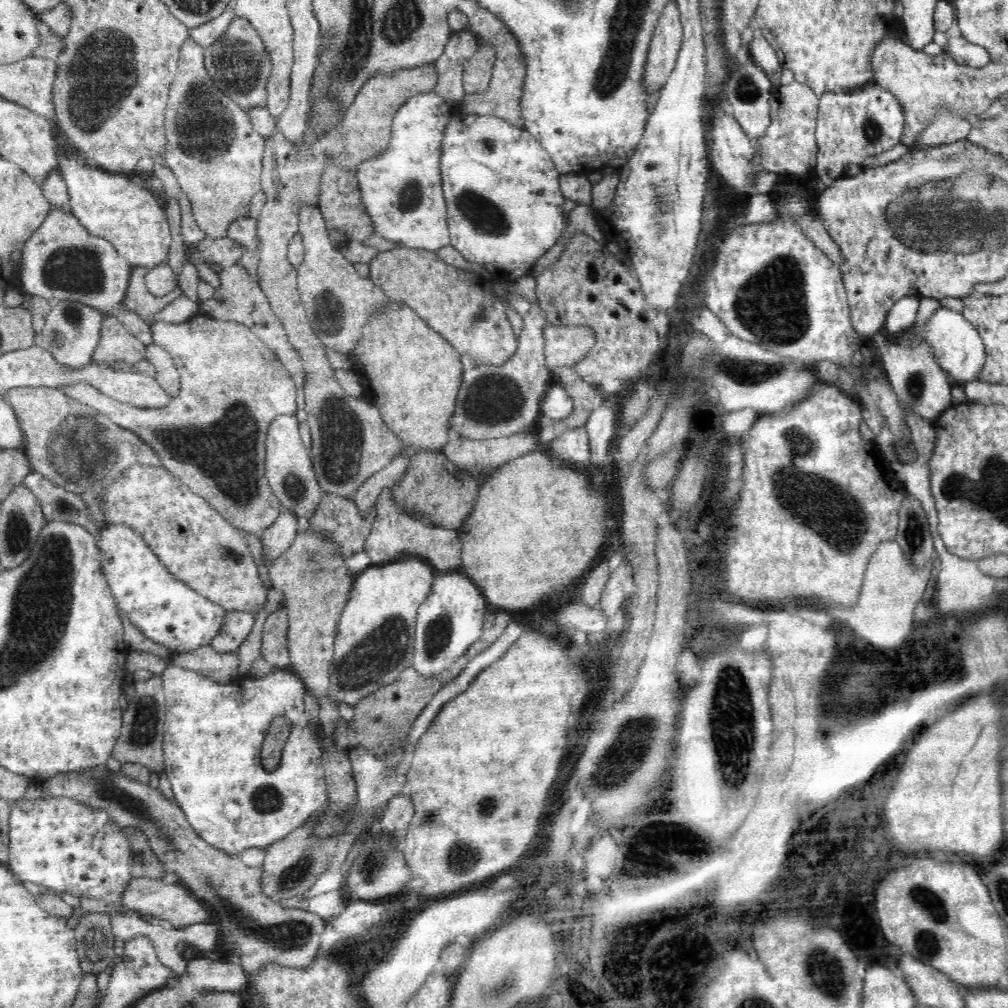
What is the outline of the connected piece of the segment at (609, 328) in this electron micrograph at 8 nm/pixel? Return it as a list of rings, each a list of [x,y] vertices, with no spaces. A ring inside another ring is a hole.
[[[569,205],[566,211],[566,228],[563,230],[561,237],[557,240],[557,243],[548,250],[546,254],[543,254],[531,270],[531,275],[536,277],[536,296],[538,297],[539,306],[546,315],[548,322],[553,325],[566,324],[566,325],[576,325],[584,327],[592,327],[594,329],[594,335],[596,335],[596,345],[590,350],[588,354],[578,362],[578,364],[572,364],[572,367],[576,369],[576,373],[584,379],[587,383],[598,387],[600,392],[600,383],[604,376],[611,376],[618,378],[626,383],[632,382],[639,378],[644,372],[648,371],[650,363],[654,362],[660,358],[660,354],[663,347],[660,345],[660,340],[658,334],[656,333],[656,328],[654,327],[654,318],[656,318],[656,311],[649,305],[649,302],[645,301],[644,293],[641,289],[640,281],[638,277],[634,276],[630,269],[623,264],[621,257],[618,255],[616,249],[614,249],[610,243],[609,239],[605,236],[602,227],[599,222],[595,219],[594,208],[590,206],[577,206]]]

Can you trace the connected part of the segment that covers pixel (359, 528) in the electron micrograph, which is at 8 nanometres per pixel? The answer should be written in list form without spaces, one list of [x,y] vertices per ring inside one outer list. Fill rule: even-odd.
[[[323,493],[316,510],[311,519],[300,520],[299,532],[302,530],[311,530],[321,536],[327,536],[332,542],[336,542],[340,549],[340,557],[347,559],[353,554],[364,550],[366,537],[370,534],[370,526],[373,524],[376,516],[376,506],[372,507],[363,517],[358,511],[358,506],[353,499],[347,499],[342,496]]]

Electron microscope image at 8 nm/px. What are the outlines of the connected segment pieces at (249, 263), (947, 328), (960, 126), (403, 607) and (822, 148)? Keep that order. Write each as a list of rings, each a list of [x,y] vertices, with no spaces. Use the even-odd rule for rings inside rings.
[[[241,217],[234,220],[228,226],[226,237],[234,239],[244,247],[244,256],[236,263],[246,267],[246,270],[250,273],[250,278],[258,283],[259,238],[257,238],[257,219]]]
[[[938,307],[938,310],[923,325],[912,325],[895,339],[885,335],[885,343],[896,346],[910,346],[914,340],[923,340],[932,347],[933,357],[940,368],[944,369],[952,386],[965,385],[966,382],[978,381],[986,360],[985,347],[979,330],[962,316],[949,308]]]
[[[942,107],[930,121],[930,126],[922,132],[917,145],[921,147],[939,147],[942,144],[952,144],[961,139],[967,139],[972,126],[966,117],[952,115]]]
[[[412,556],[400,558],[398,560],[390,561],[381,565],[371,564],[363,572],[356,574],[350,589],[348,602],[346,603],[344,611],[340,616],[338,628],[335,632],[334,656],[330,667],[330,686],[328,691],[328,696],[332,700],[344,702],[348,705],[352,705],[352,708],[354,708],[363,698],[374,695],[379,688],[388,686],[388,684],[392,684],[392,682],[396,682],[396,680],[398,680],[398,674],[400,674],[404,668],[408,668],[408,666],[411,665],[415,649],[414,635],[416,625],[414,616],[417,616],[418,610],[421,608],[421,604],[424,603],[428,598],[435,574],[436,572],[430,564],[422,559],[419,559],[418,557]]]
[[[880,86],[855,88],[852,92],[830,92],[819,99],[815,138],[817,156],[815,175],[826,187],[848,173],[857,175],[868,156],[882,154],[901,142],[904,131],[904,109],[894,94]]]

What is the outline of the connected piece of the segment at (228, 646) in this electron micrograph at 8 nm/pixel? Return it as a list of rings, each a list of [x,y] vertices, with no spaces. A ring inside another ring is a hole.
[[[228,612],[222,628],[212,639],[212,648],[219,653],[234,652],[252,632],[257,612]]]

